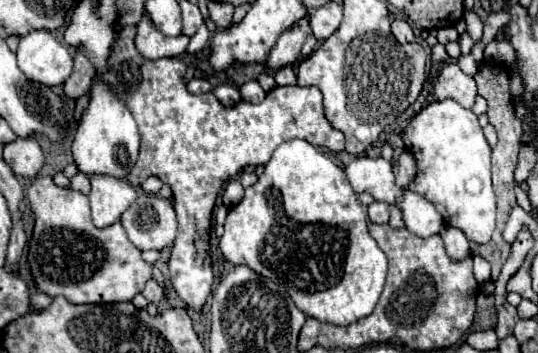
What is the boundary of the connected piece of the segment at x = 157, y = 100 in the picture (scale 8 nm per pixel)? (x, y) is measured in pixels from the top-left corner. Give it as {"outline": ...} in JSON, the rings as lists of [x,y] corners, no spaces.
{"outline":[[[126,26],[118,34],[108,56],[108,68],[100,78],[132,110],[140,130],[142,144],[138,162],[128,174],[130,184],[138,186],[138,182],[156,176],[172,188],[178,234],[168,260],[170,282],[190,308],[202,310],[214,284],[210,258],[212,210],[226,182],[246,166],[266,164],[276,146],[292,138],[302,138],[330,152],[344,152],[346,138],[324,118],[322,94],[316,86],[276,86],[260,104],[240,100],[228,108],[212,92],[190,94],[184,78],[186,64],[176,56],[148,60],[136,50],[134,38],[136,26]]]}

